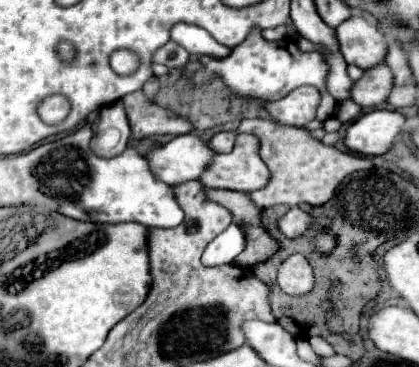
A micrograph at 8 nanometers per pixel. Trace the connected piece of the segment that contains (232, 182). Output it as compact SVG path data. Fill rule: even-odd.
M238 137L234 151L216 155L200 181L210 189L234 189L242 193L262 189L270 181L270 171L260 159L258 151L252 151L258 147L260 141Z

